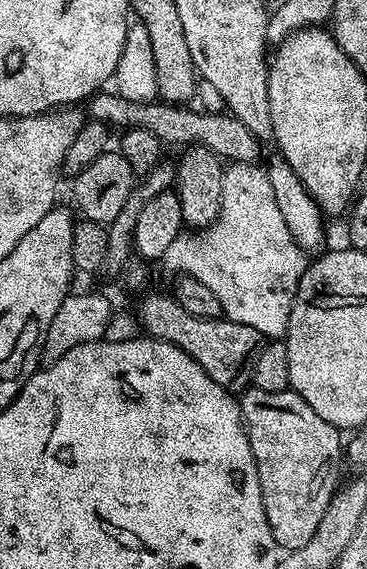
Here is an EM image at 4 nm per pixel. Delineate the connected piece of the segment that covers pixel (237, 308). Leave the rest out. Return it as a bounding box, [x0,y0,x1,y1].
[162,164,310,339]

